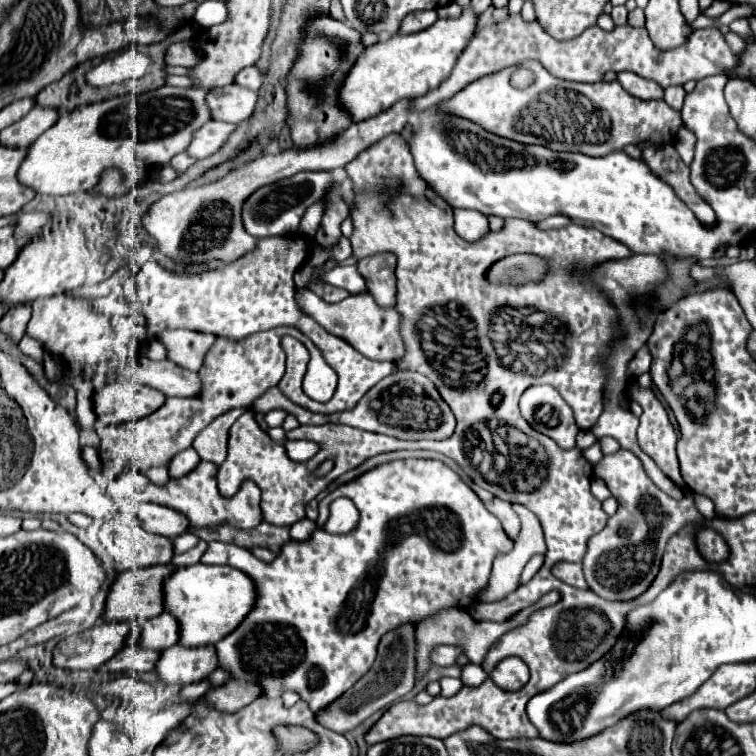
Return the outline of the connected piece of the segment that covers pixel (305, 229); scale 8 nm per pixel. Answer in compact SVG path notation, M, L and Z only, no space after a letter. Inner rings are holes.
M314 203L312 207L308 207L308 209L306 209L306 213L304 213L304 217L302 217L302 223L300 223L298 233L300 233L300 235L304 235L304 237L312 237L312 235L318 231L320 217L322 217L322 205L320 205L320 203Z

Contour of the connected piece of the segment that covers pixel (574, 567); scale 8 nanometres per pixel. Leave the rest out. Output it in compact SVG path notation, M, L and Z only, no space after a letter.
M558 563L558 565L552 567L552 573L560 581L564 581L564 583L568 583L572 587L588 589L588 585L584 581L584 575L582 575L582 563Z

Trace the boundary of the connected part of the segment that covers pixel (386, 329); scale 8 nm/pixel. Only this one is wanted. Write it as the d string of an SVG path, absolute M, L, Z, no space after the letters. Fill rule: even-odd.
M298 289L296 301L302 311L306 311L310 317L314 317L328 333L344 339L357 351L369 359L378 361L396 361L404 353L404 343L390 341L392 337L400 337L400 315L392 307L380 307L368 293L350 295L340 303L326 303L318 295L314 295L310 289Z

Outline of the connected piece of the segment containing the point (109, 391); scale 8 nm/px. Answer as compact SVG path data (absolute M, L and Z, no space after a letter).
M116 379L94 393L94 411L102 425L138 421L164 405L166 397L130 379Z

